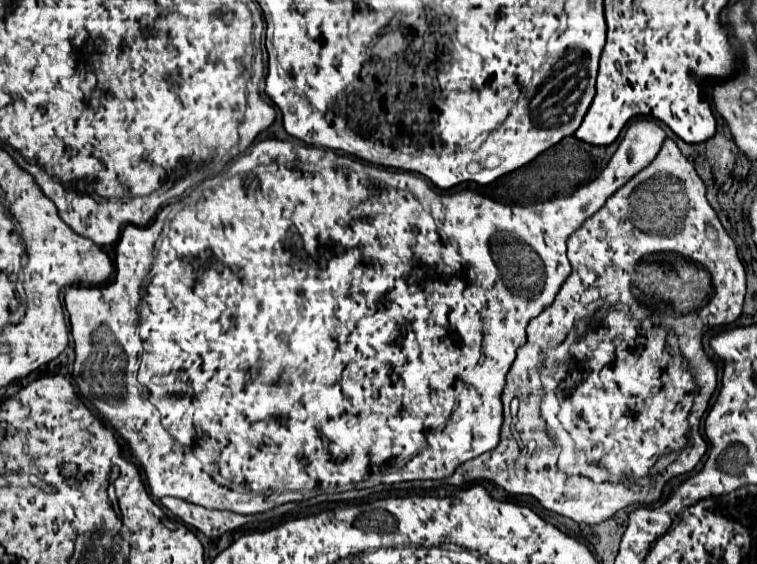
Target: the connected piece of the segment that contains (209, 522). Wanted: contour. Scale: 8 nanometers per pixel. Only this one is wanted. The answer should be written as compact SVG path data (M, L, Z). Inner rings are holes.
M162 498L160 502L174 516L178 516L186 526L196 528L198 532L206 534L208 538L218 538L228 530L234 530L244 524L252 524L258 520L258 516L242 516L242 514L234 514L234 512L208 510L208 508L178 500L178 498Z

